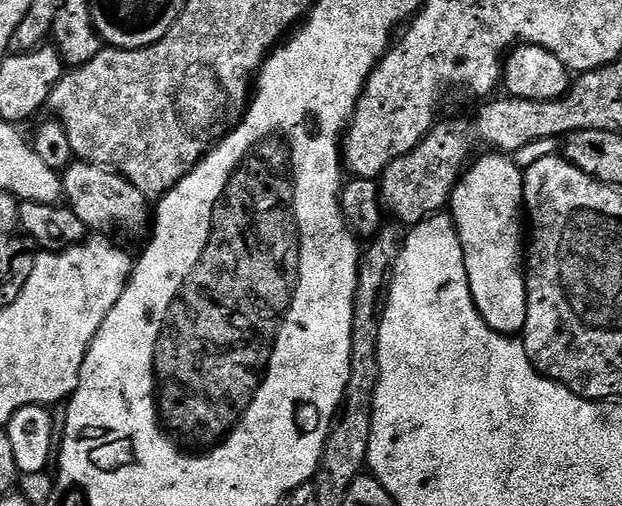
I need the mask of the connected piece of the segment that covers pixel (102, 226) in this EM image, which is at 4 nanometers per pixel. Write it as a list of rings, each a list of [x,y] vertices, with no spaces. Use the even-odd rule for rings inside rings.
[[[74,160],[61,174],[61,188],[64,201],[93,232],[113,232],[118,226],[129,234],[137,234],[151,222],[151,202],[135,184],[131,184],[116,170],[99,166],[96,162]]]

